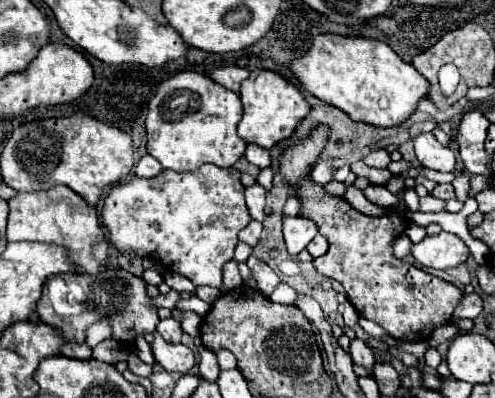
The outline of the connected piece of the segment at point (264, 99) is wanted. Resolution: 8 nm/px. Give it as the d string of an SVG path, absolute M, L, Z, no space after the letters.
M262 70L258 76L256 72L252 72L240 88L240 100L244 114L238 124L238 136L262 148L272 148L280 140L290 138L300 120L310 112L310 104L304 100L300 90L294 84L286 82L280 74L270 70Z

